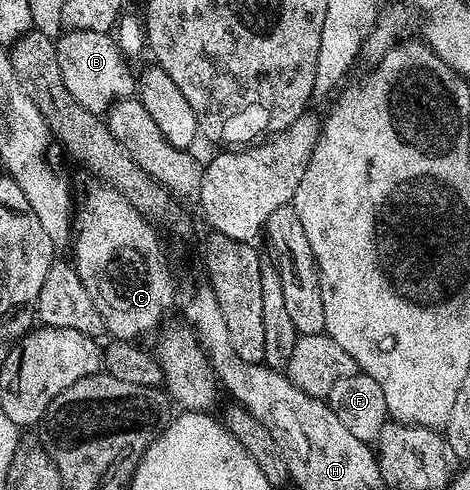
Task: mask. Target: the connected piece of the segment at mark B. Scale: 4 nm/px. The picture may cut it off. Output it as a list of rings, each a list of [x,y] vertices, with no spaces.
[[[69,31],[56,38],[56,42],[63,83],[67,83],[67,91],[71,91],[71,95],[75,95],[87,111],[105,115],[116,101],[128,101],[134,96],[139,85],[138,78],[133,78],[130,62],[109,33]]]

